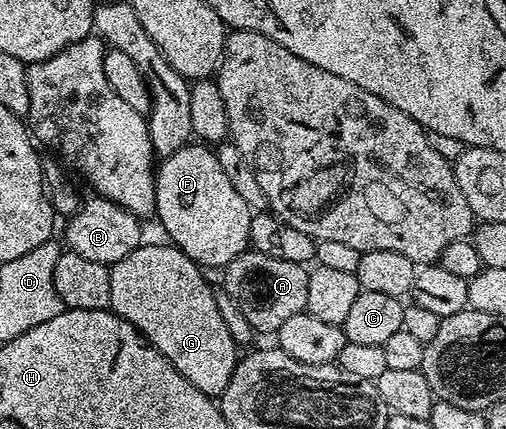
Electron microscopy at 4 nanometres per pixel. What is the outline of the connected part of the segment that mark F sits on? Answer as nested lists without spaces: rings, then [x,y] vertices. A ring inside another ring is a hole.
[[[189,144],[159,163],[155,217],[160,218],[161,228],[168,233],[167,241],[190,256],[197,266],[223,268],[249,249],[253,213],[230,184],[229,177],[216,159],[215,149],[204,144]]]

